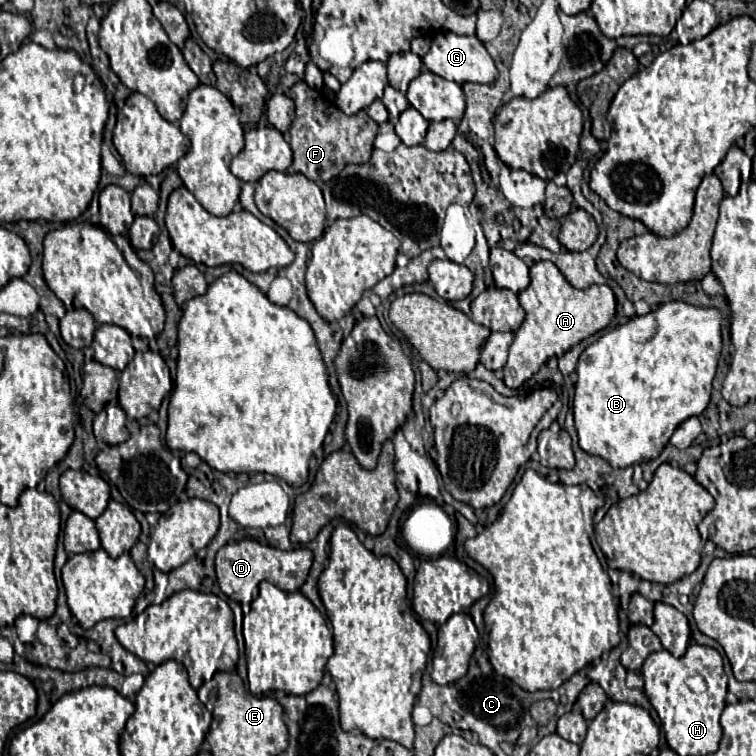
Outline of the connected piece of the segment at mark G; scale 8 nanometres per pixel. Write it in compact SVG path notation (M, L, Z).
M440 32L432 40L430 50L422 62L430 72L434 72L446 80L454 80L458 84L464 84L464 82L490 84L492 80L496 80L496 74L498 74L498 70L494 70L494 60L490 58L484 44L476 36L458 36L454 32Z

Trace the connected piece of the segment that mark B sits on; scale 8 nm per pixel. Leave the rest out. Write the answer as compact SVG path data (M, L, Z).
M686 302L660 304L656 310L634 316L590 344L578 360L578 382L574 396L574 422L580 448L602 456L614 468L648 462L668 444L674 428L690 416L698 416L710 402L712 378L716 374L722 336L718 308L698 308Z

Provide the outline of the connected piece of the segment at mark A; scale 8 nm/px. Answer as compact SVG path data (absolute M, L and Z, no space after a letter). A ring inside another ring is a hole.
M548 260L534 262L530 266L530 286L518 294L518 300L526 312L526 318L514 332L508 362L502 370L502 378L508 388L520 388L540 370L542 364L546 364L548 358L562 356L584 338L606 328L616 312L616 298L610 286L594 284L590 288L578 290L562 276L558 266Z

